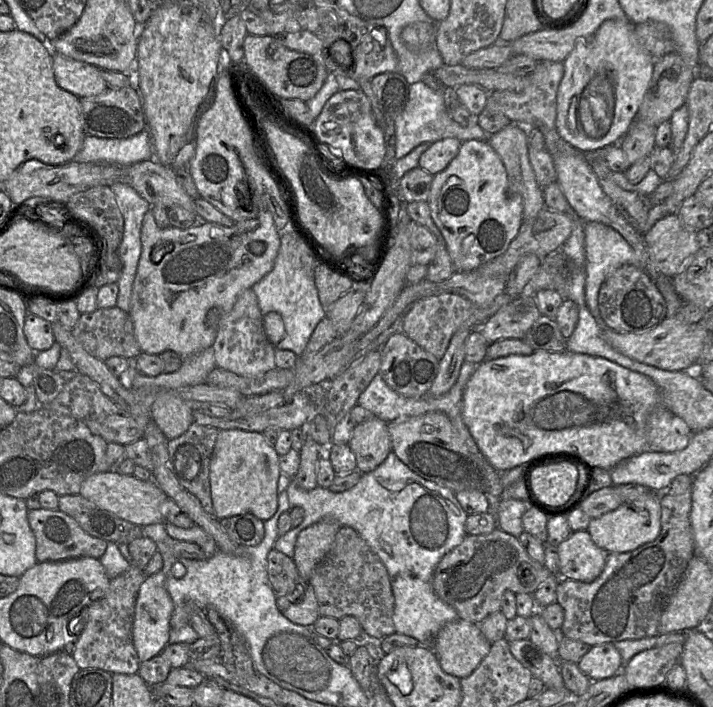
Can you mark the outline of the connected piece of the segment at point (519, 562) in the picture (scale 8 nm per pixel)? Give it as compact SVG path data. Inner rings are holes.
M497 528L489 534L467 534L460 545L444 555L434 571L432 588L442 601L456 610L461 619L480 624L488 615L500 610L505 591L533 595L541 583L552 575L543 564L528 556L518 538Z

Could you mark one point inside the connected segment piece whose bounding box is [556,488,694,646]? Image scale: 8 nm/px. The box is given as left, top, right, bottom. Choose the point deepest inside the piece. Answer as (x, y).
(626, 601)

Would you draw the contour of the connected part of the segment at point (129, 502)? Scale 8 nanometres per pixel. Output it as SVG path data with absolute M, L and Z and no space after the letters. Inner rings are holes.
M118 471L99 472L91 475L82 483L79 494L101 509L138 526L165 523L160 505L167 495L153 479L144 481L134 475L120 474Z

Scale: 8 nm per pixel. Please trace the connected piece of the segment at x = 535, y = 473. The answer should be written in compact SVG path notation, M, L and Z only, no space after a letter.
M558 462L534 469L528 476L531 495L547 507L562 506L572 495L578 468L569 462Z

